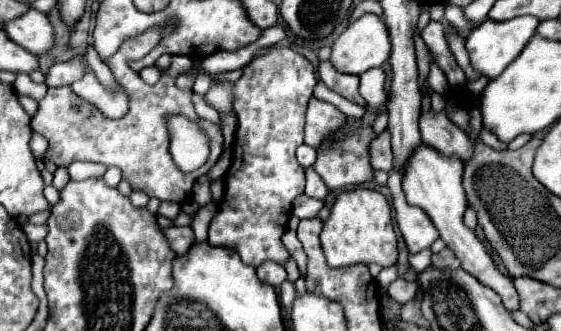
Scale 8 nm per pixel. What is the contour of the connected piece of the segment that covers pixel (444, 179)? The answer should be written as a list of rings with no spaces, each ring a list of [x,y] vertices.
[[[422,143],[420,147],[416,147],[416,151],[412,151],[412,155],[408,157],[408,161],[402,167],[402,189],[404,189],[406,201],[410,205],[416,205],[426,211],[426,215],[430,217],[434,227],[440,231],[440,239],[444,239],[444,243],[462,261],[462,269],[470,271],[470,275],[474,275],[484,285],[494,289],[500,295],[504,307],[508,311],[514,311],[514,309],[518,309],[518,293],[512,283],[512,277],[502,275],[496,269],[492,257],[488,255],[488,251],[484,249],[480,239],[474,235],[474,231],[470,231],[462,223],[464,211],[468,207],[466,195],[462,189],[462,169],[464,169],[464,163],[460,159],[440,155],[436,149],[430,149],[428,145]]]

